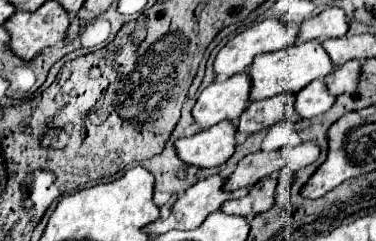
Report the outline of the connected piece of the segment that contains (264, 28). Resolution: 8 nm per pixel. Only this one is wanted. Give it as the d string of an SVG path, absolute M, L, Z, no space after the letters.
M266 18L242 34L234 36L216 56L214 72L220 80L246 72L254 56L264 52L276 52L290 46L296 40L296 30L282 20Z

